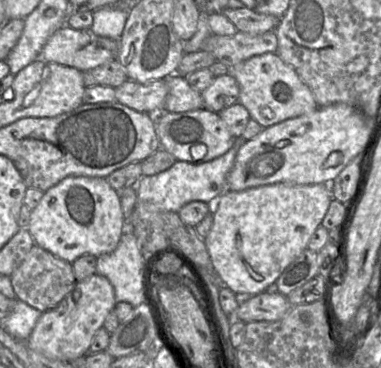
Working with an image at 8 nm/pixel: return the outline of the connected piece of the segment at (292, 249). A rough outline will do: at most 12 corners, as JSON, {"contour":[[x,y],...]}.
{"contour":[[329,183],[226,190],[204,239],[235,294],[306,249]]}

